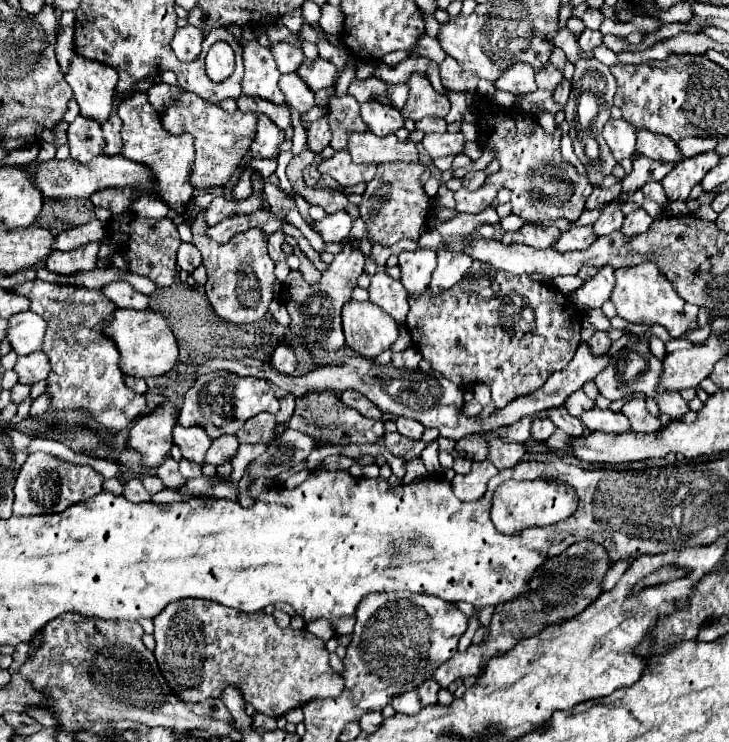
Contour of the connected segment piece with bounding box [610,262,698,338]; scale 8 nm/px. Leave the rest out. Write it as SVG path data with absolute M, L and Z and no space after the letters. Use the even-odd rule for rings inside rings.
M646 262L640 266L632 266L632 268L618 268L614 272L616 276L616 286L612 290L610 302L616 306L616 312L620 318L624 318L626 322L632 324L662 324L668 328L668 332L674 338L682 338L688 330L696 328L696 322L688 322L684 318L684 300L676 294L676 290L672 288L672 284L666 280L666 276L662 276L662 272L658 270L656 264Z

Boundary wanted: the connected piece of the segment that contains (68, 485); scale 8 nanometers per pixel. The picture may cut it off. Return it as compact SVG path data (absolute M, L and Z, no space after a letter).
M34 452L28 456L26 464L22 466L18 478L16 478L16 498L14 498L14 514L28 516L28 514L52 514L52 512L64 512L68 506L78 504L82 500L88 500L102 492L104 476L94 472L94 482L84 486L82 492L82 468L90 466L78 466L70 464L66 460L60 460L46 452Z

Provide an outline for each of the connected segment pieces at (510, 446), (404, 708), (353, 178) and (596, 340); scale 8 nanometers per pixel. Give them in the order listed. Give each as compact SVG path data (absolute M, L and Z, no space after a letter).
M492 440L490 442L490 452L488 460L498 468L512 468L518 464L526 454L526 444L524 442L504 442L504 440Z
M404 692L404 694L394 696L392 706L394 706L396 712L402 712L402 714L418 714L420 708L422 708L416 692Z
M338 150L332 158L324 160L318 170L332 176L340 186L370 182L376 176L376 164L354 164L348 150Z
M608 330L606 332L596 332L592 338L590 338L590 346L594 348L594 352L606 352L610 348L610 336L608 336Z

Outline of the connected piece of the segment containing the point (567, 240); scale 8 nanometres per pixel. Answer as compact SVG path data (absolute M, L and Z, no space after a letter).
M574 226L574 228L562 232L560 238L552 244L552 248L558 252L586 250L594 240L596 240L596 236L594 236L592 226Z

